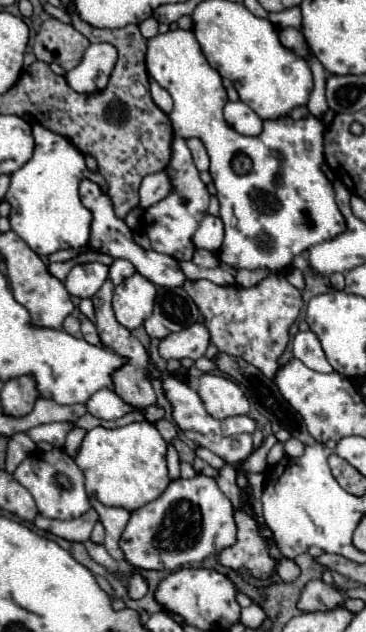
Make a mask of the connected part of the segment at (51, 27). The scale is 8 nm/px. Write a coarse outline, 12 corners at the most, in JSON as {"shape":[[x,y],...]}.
{"shape":[[47,19],[35,37],[39,61],[69,71],[87,47],[73,25]]}

